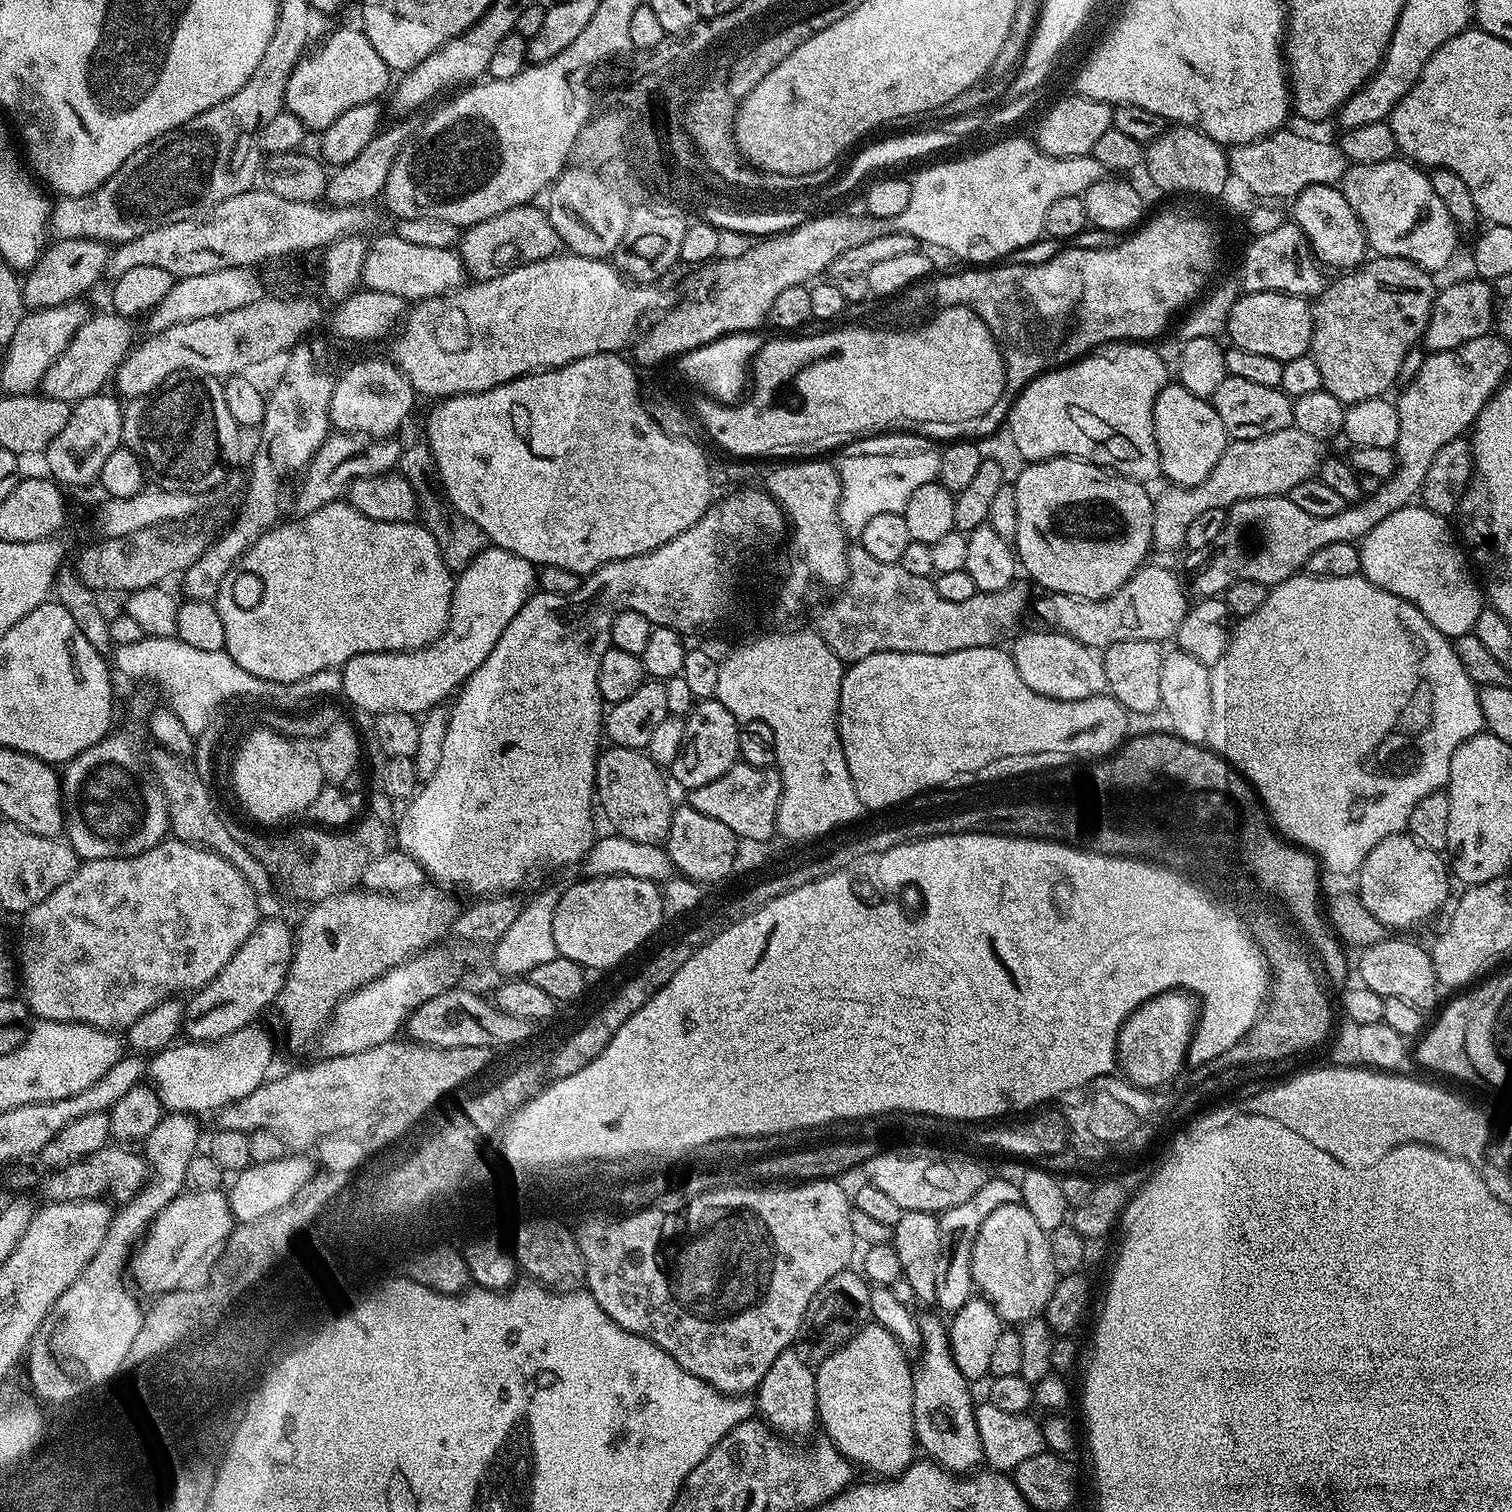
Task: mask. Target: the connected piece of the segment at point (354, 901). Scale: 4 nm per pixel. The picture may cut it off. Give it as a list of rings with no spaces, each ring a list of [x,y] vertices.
[[[421,886],[407,894],[389,894],[371,890],[353,890],[334,894],[325,900],[317,900],[304,916],[304,921],[294,932],[292,960],[288,963],[288,977],[275,1007],[280,1008],[280,1016],[288,1027],[288,1044],[300,1052],[308,1043],[315,1041],[320,1029],[332,1019],[336,1005],[354,990],[366,986],[383,972],[389,972],[402,961],[409,960],[417,952],[431,948],[444,935],[452,932],[452,924],[462,911],[450,897],[444,896],[445,889],[440,886]]]

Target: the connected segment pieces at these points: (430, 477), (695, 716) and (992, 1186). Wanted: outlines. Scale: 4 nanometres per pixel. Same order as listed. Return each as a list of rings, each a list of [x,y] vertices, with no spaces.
[[[427,443],[412,444],[409,448],[407,445],[401,451],[398,471],[406,478],[406,482],[410,482],[410,486],[414,486],[419,523],[423,524],[430,534],[434,534],[434,542],[438,542],[438,550],[449,570],[453,574],[459,574],[485,548],[484,531],[474,522],[470,522],[470,518],[462,515],[444,495],[444,489],[440,486],[440,475],[434,462],[434,454],[428,449]]]
[[[715,698],[711,700],[697,700],[692,706],[692,711],[688,713],[684,720],[684,733],[682,734],[682,746],[678,750],[678,758],[674,758],[672,767],[670,769],[670,776],[673,781],[677,780],[678,783],[684,787],[684,790],[691,790],[698,786],[706,786],[706,782],[714,782],[714,778],[722,778],[722,774],[726,774],[726,770],[733,768],[740,760],[740,751],[738,750],[738,738],[742,731],[741,721],[734,718],[734,714],[730,714],[730,710],[726,710],[726,706],[722,706],[722,702],[718,702]]]
[[[989,1178],[982,1190],[966,1198],[962,1206],[954,1206],[950,1210],[939,1213],[940,1221],[940,1257],[938,1258],[938,1286],[936,1287],[935,1307],[941,1313],[955,1314],[970,1299],[974,1292],[972,1283],[972,1247],[976,1241],[978,1230],[982,1230],[982,1222],[998,1210],[998,1206],[1020,1203],[1020,1185],[1013,1180],[996,1180]]]

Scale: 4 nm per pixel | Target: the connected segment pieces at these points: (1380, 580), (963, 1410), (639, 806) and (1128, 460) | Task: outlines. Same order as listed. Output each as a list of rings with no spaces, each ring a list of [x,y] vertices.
[[[1409,506],[1402,510],[1394,510],[1394,514],[1382,518],[1382,522],[1378,522],[1378,526],[1374,526],[1374,530],[1370,530],[1370,534],[1366,534],[1363,540],[1359,541],[1358,547],[1360,549],[1360,572],[1367,580],[1374,582],[1374,586],[1390,594],[1398,594],[1398,598],[1422,610],[1426,619],[1444,636],[1455,638],[1475,629],[1478,614],[1481,608],[1485,607],[1486,600],[1482,595],[1481,585],[1470,567],[1469,557],[1458,543],[1453,525],[1451,528],[1448,523],[1445,517],[1434,514],[1429,508]]]
[[[920,1316],[918,1320],[920,1361],[915,1361],[912,1369],[914,1390],[912,1425],[916,1431],[919,1451],[927,1459],[948,1472],[968,1474],[985,1463],[982,1442],[976,1425],[974,1399],[972,1400],[972,1392],[968,1389],[971,1388],[970,1382],[954,1362],[945,1321],[940,1321],[941,1317],[936,1316]]]
[[[608,746],[596,757],[596,792],[598,804],[604,807],[615,835],[625,836],[634,842],[660,844],[667,841],[674,803],[668,797],[669,781],[660,765],[648,757],[647,751],[638,748]]]
[[[1113,342],[1029,382],[1016,397],[1006,428],[1012,431],[1012,444],[1025,456],[1025,461],[1073,456],[1075,460],[1089,460],[1132,480],[1149,482],[1161,475],[1154,438],[1154,402],[1169,380],[1169,365],[1168,368],[1164,365],[1152,346],[1144,342]]]

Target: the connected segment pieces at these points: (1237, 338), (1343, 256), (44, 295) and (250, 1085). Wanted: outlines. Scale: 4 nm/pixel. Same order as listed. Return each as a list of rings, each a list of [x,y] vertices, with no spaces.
[[[1285,292],[1241,295],[1230,310],[1226,336],[1237,348],[1282,361],[1309,355],[1312,347],[1312,304],[1305,297],[1291,296]]]
[[[1315,184],[1306,186],[1291,201],[1292,216],[1295,224],[1304,231],[1312,253],[1325,269],[1351,270],[1359,268],[1369,255],[1368,240],[1364,236],[1364,228],[1360,219],[1350,210],[1350,202],[1346,202],[1343,191],[1335,184]]]
[[[70,238],[49,243],[40,255],[35,267],[27,269],[23,277],[23,297],[29,309],[62,306],[71,300],[79,300],[103,277],[108,270],[110,248],[103,240]]]
[[[258,1024],[215,1041],[185,1041],[172,1044],[155,1053],[149,1061],[149,1079],[163,1109],[185,1114],[219,1111],[253,1093],[269,1075],[274,1056],[274,1044],[269,1034]]]

